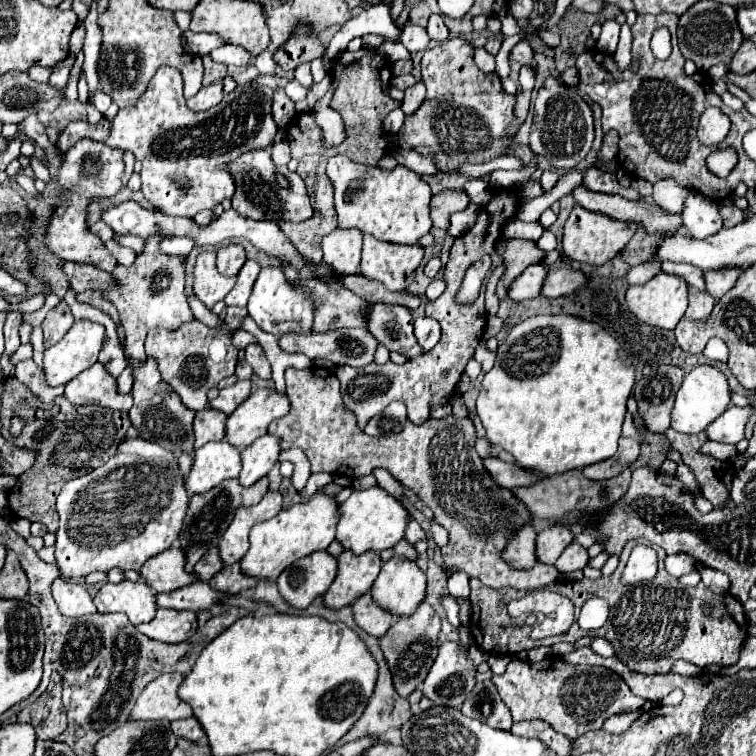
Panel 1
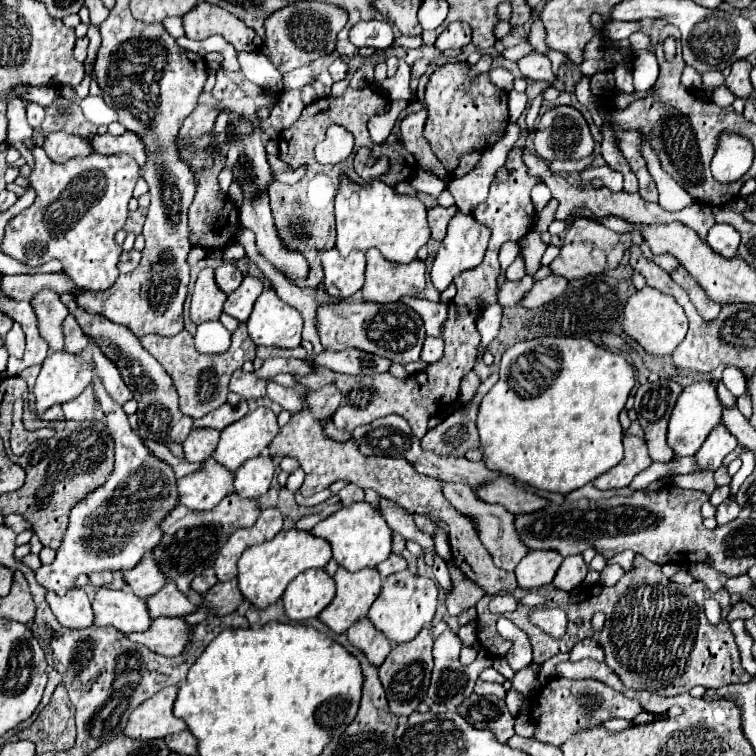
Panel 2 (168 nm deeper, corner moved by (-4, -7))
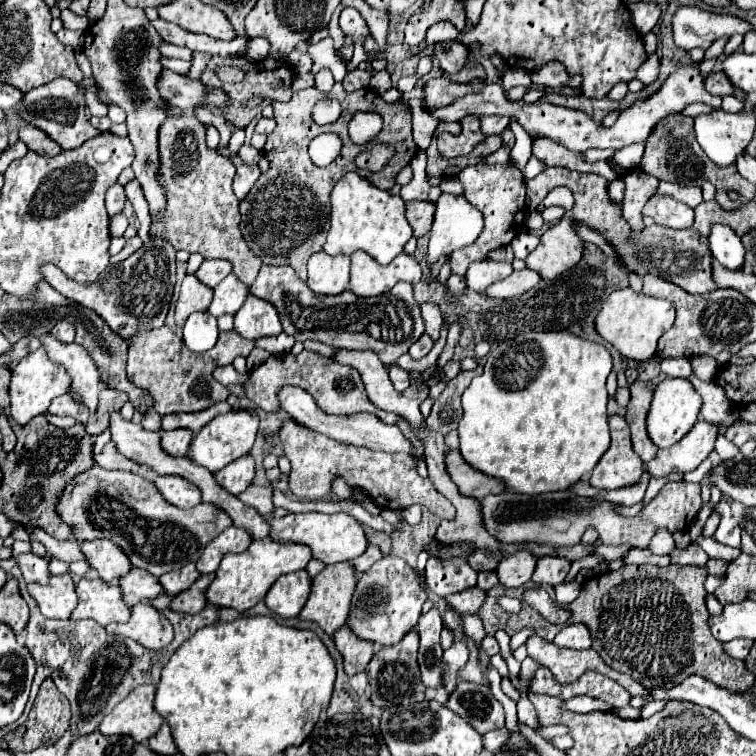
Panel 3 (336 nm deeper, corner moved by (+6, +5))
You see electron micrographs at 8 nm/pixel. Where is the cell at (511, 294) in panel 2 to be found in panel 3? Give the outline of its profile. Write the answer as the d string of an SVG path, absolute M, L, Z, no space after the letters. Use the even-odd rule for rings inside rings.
M482 260L482 262L472 262L464 274L466 288L484 292L490 284L504 280L506 276L512 274L512 266L508 262L492 262L492 260Z

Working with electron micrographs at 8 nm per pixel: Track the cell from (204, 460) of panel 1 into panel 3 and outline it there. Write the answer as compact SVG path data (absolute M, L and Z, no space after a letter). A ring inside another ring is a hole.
M158 476L156 488L164 496L164 500L176 508L192 508L200 504L200 492L188 480L180 480L178 476Z

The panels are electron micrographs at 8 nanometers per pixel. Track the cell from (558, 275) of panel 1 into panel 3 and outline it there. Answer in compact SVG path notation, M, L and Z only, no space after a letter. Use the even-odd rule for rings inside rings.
M528 268L520 270L520 272L512 272L506 280L502 282L496 282L492 286L486 288L486 296L490 298L512 298L512 296L518 296L518 294L524 294L528 292L530 288L534 288L536 284L540 282L540 276L536 272L530 272Z

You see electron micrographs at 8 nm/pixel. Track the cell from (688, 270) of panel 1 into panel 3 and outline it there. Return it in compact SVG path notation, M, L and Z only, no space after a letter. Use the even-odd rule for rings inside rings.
M630 170L624 176L624 182L626 182L626 192L624 192L624 202L622 202L622 212L624 212L624 218L630 222L630 226L636 232L640 232L644 228L642 208L656 194L660 180L646 176L642 172Z

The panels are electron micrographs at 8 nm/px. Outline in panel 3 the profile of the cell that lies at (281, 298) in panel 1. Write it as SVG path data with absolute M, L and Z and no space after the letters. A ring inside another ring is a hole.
M248 296L244 306L234 314L234 330L246 340L258 340L282 332L282 326L270 302Z

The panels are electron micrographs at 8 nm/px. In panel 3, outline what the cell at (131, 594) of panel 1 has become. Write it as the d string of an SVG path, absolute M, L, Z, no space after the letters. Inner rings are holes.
M82 578L76 584L78 606L70 618L82 620L90 618L102 626L112 622L126 622L130 618L130 610L120 596L120 588L116 584L108 584L100 578L88 580Z

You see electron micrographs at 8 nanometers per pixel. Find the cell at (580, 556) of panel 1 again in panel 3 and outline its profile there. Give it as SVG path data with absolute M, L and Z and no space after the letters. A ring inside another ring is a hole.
M546 556L546 558L536 562L536 570L532 574L532 582L536 586L540 586L540 584L556 586L556 584L562 584L562 580L568 574L568 570L570 570L570 562L568 560Z

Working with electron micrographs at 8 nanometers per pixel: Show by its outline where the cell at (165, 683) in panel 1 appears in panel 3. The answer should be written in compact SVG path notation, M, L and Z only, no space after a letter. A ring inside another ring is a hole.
M154 684L134 688L98 726L98 732L104 736L130 736L134 742L146 742L162 726L162 716L154 712Z

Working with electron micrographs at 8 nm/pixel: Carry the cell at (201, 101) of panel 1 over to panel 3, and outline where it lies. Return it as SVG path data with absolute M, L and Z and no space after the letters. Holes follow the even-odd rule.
M184 112L178 118L166 118L162 122L158 132L158 154L158 182L164 186L166 210L158 220L152 220L148 234L168 240L176 250L228 260L232 264L232 274L242 284L250 286L262 262L250 252L246 240L242 240L238 232L238 198L232 192L234 164L206 146L206 128L196 120L194 112Z

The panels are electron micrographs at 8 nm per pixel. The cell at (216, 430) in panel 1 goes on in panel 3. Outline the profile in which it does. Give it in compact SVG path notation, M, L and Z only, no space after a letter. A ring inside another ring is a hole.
M184 428L174 430L174 432L162 432L160 446L170 456L186 456L192 436L194 436L194 432L186 432Z

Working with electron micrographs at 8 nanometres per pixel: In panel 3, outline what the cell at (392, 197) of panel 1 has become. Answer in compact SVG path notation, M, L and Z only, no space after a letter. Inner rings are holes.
M348 172L338 180L332 190L332 214L330 232L324 244L324 252L330 256L352 254L356 250L366 252L378 264L390 264L412 238L412 228L406 220L406 202L400 196L392 196L386 190L374 188L356 172Z

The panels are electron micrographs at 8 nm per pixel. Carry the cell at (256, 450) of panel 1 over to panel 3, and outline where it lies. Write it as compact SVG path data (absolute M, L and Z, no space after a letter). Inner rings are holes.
M242 456L242 458L230 462L220 472L216 472L214 478L216 478L216 482L226 492L230 492L232 496L238 496L238 494L242 494L252 484L252 478L254 478L254 460L250 456Z

